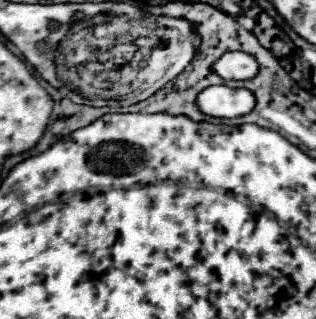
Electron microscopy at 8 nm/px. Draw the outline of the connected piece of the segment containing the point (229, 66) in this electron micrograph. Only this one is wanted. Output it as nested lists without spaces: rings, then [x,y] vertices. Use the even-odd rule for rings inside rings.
[[[226,52],[216,64],[214,70],[224,80],[250,80],[258,74],[258,62],[252,54],[246,52]]]

